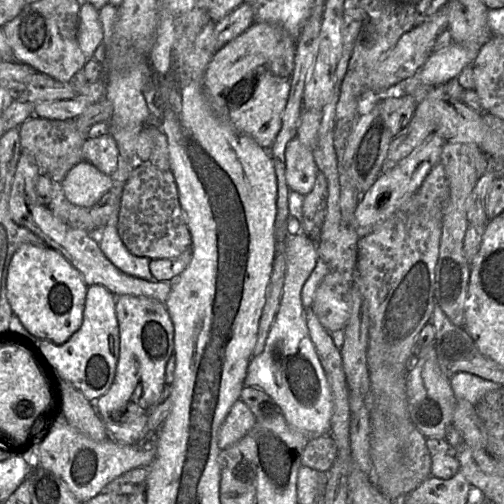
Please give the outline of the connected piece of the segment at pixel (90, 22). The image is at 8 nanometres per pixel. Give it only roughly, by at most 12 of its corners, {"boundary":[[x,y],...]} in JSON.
{"boundary":[[80,6],[77,38],[87,60],[103,43],[99,10]]}

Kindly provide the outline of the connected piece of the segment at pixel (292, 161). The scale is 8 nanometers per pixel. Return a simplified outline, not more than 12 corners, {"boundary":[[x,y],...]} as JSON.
{"boundary":[[297,137],[285,148],[289,190],[307,195],[317,173],[312,150]]}

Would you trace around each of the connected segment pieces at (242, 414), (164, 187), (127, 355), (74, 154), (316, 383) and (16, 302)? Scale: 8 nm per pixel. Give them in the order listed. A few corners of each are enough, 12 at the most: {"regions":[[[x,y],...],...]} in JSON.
{"regions":[[[244,401],[230,408],[218,432],[225,449],[257,421]],[[146,161],[117,229],[137,256],[174,258],[191,236],[171,171]],[[115,296],[119,357],[101,418],[164,389],[174,327],[164,302]],[[32,116],[19,126],[21,153],[62,182],[83,161],[89,130]],[[286,240],[279,309],[244,382],[293,429],[331,432],[331,388],[310,338],[302,287],[319,258]],[[25,244],[6,278],[12,312],[38,339],[80,327],[87,285],[47,245]]]}

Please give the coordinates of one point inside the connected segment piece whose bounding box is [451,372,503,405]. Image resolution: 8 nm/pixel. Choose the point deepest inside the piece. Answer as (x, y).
(466, 386)

